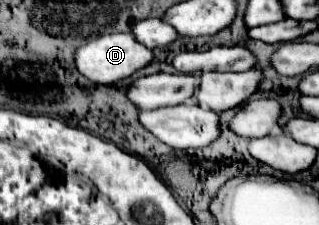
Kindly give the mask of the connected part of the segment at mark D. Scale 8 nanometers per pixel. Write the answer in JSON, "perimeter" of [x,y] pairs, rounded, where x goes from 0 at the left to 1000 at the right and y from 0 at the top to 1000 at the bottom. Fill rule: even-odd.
{"perimeter":[[[329,151],[266,204],[254,204],[235,231],[235,276],[241,276],[241,311],[279,347],[298,373],[361,373],[373,356],[392,356],[404,338],[417,338],[423,320],[436,320],[442,302],[455,302],[461,284],[480,276],[480,231],[467,213],[455,213],[442,187],[423,178],[423,160],[411,151]]]}

